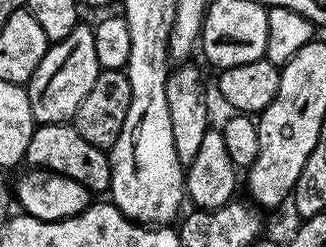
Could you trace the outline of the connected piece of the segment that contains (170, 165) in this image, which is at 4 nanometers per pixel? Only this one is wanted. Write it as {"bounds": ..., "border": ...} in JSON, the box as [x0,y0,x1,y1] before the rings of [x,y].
{"bounds":[108,48,186,226],"border":[[[133,48],[133,68],[124,68],[123,71],[131,82],[131,106],[127,106],[123,130],[119,130],[119,138],[108,153],[110,170],[108,195],[112,204],[128,220],[140,222],[145,226],[165,226],[180,210],[181,196],[183,200],[186,190],[183,165],[177,159],[173,145],[171,114],[167,114],[167,94],[161,96],[161,68],[157,68],[157,56],[153,56],[153,48],[149,48],[149,52],[145,52],[145,48]]]}

